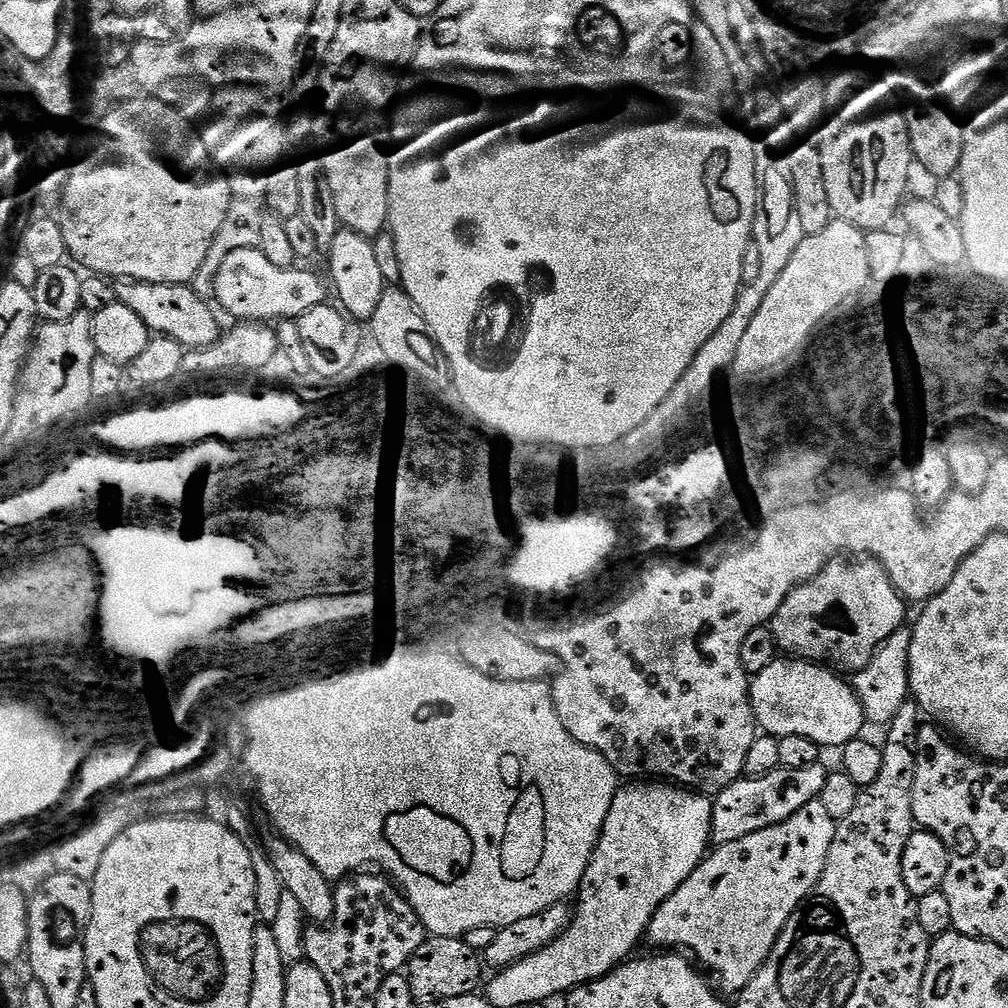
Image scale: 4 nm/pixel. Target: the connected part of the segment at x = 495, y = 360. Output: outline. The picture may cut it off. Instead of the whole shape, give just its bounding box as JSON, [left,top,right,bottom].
[468,278,552,374]

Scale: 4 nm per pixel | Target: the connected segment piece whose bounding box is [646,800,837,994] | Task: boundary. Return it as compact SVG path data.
M815 800L806 806L802 806L802 810L798 810L798 814L794 814L774 826L766 826L762 830L746 834L740 840L734 840L729 844L721 844L713 847L711 851L705 855L704 859L700 861L699 866L692 871L690 878L686 878L686 882L682 882L682 886L678 886L678 890L674 894L670 894L670 898L666 902L662 902L662 906L658 906L654 918L648 923L648 931L646 933L647 943L657 944L657 949L660 950L683 950L688 954L696 952L697 957L695 956L695 959L699 961L709 973L716 972L717 977L715 976L715 979L718 981L718 984L718 979L720 979L721 985L719 984L719 987L721 989L724 987L725 990L723 989L723 991L725 993L732 992L732 994L739 994L740 991L748 985L750 978L754 978L754 974L758 974L758 970L766 962L770 950L774 950L774 942L778 942L780 931L784 929L786 922L791 916L796 915L797 908L804 903L804 899L806 899L806 897L812 893L813 888L816 887L818 878L826 866L826 854L830 854L830 842L834 842L836 826L837 821L830 818L830 814L822 806L822 802Z

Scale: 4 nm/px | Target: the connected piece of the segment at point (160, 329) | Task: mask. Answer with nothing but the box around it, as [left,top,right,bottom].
[116,282,222,350]

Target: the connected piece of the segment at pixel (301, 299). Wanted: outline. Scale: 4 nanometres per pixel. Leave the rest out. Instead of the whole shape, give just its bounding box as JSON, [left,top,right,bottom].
[212,248,326,322]

